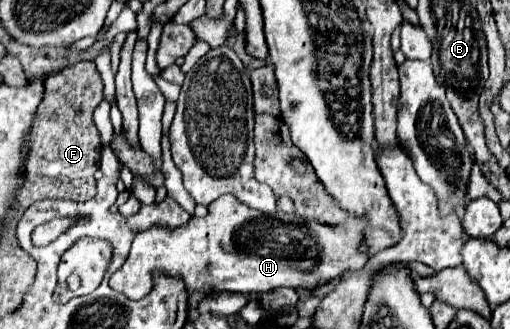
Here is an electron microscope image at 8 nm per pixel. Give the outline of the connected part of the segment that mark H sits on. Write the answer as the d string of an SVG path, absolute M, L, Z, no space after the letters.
M225 195L217 199L217 203L209 205L207 217L199 219L193 217L181 231L177 229L163 229L151 227L149 231L135 237L131 245L131 253L125 265L111 275L109 287L123 293L129 299L141 299L153 287L153 269L159 269L167 275L179 275L185 279L187 291L237 291L237 293L263 293L273 291L279 287L293 287L293 289L317 289L329 283L339 281L349 271L359 271L367 263L367 255L359 251L361 245L361 227L365 223L355 217L347 217L337 225L325 225L315 219L305 219L297 213L263 213L237 203L233 195Z

